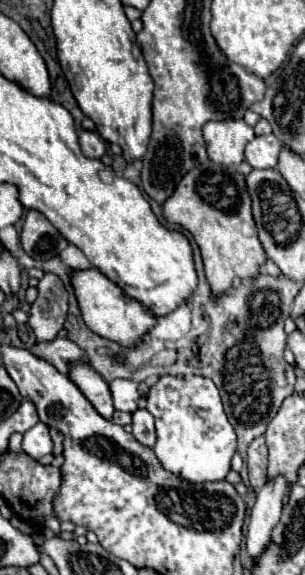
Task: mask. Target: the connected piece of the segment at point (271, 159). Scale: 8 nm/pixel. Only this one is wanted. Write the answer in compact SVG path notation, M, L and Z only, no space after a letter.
M275 135L255 137L245 147L245 161L255 169L275 169L281 145Z

